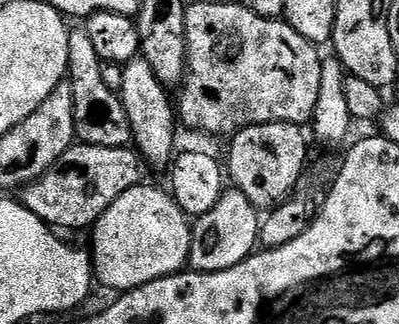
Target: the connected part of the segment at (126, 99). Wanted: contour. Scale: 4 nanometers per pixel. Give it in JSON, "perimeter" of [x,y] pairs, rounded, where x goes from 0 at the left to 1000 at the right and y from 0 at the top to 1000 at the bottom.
{"perimeter":[[[356,176],[313,194],[306,253],[296,259],[296,293],[323,352],[326,392],[336,401],[336,444],[363,497],[416,515],[429,503],[439,463],[446,370],[434,312],[424,309],[419,275],[396,247],[381,204]]]}

